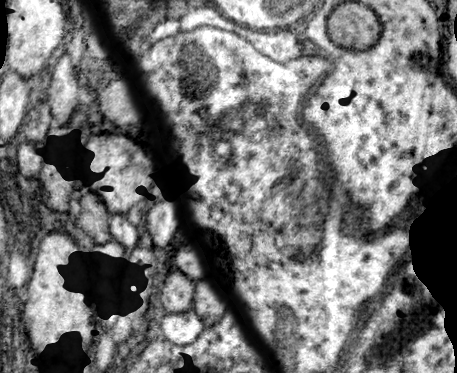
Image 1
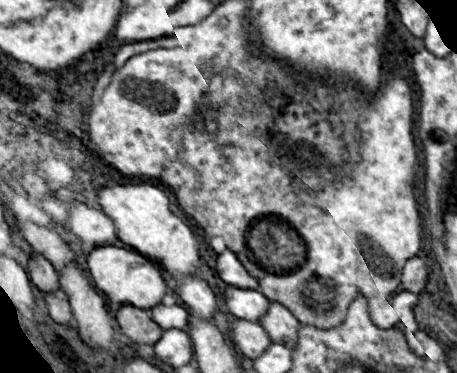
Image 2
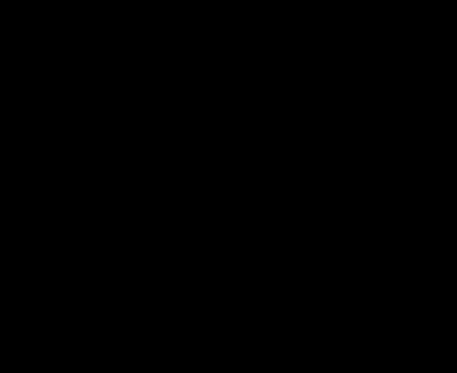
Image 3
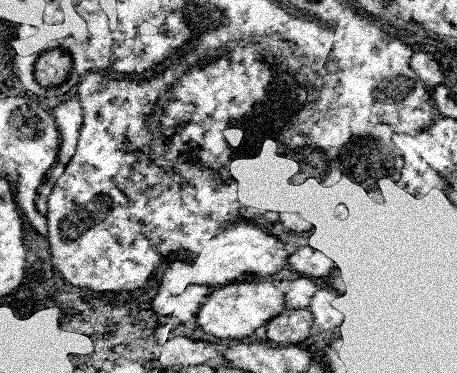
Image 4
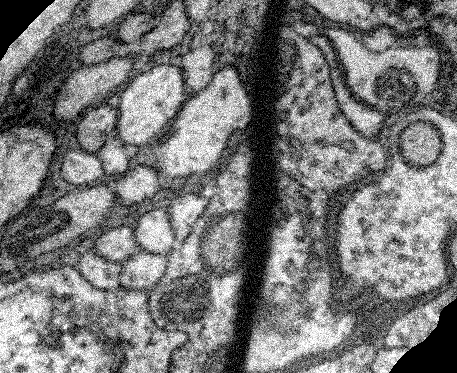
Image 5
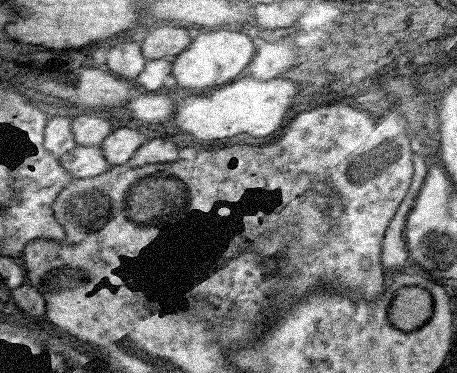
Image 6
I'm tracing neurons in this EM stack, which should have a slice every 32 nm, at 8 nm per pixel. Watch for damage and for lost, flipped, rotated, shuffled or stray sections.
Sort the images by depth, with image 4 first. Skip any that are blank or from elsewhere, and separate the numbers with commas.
4, 5, 6, 2, 1

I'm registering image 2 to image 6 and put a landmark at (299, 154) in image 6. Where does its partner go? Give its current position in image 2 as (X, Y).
(157, 152)

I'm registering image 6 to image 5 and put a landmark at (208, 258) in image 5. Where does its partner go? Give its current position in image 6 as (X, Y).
(133, 196)

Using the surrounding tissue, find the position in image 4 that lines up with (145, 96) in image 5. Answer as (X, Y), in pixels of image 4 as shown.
(236, 317)

